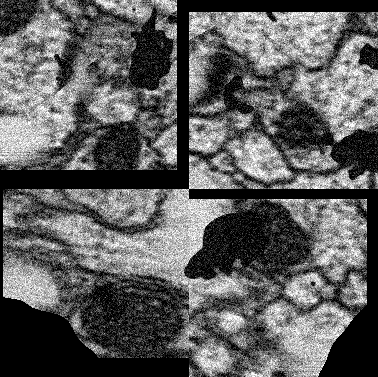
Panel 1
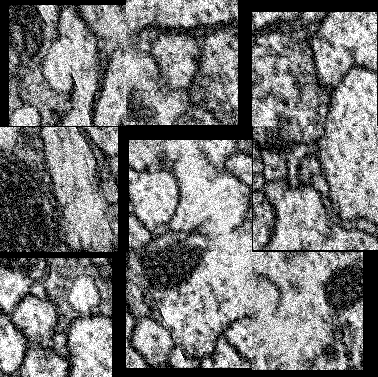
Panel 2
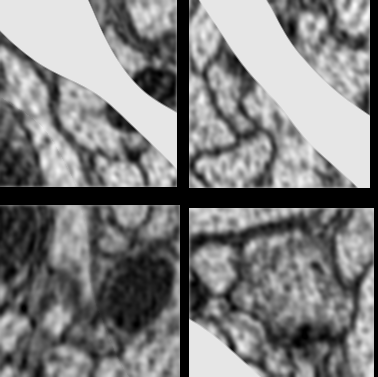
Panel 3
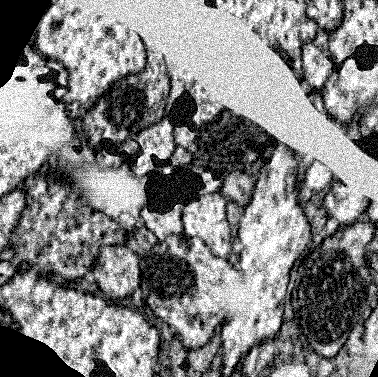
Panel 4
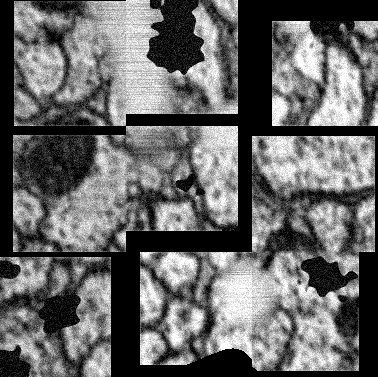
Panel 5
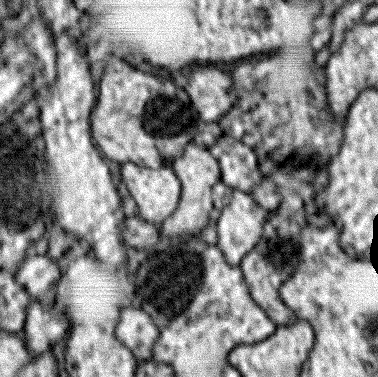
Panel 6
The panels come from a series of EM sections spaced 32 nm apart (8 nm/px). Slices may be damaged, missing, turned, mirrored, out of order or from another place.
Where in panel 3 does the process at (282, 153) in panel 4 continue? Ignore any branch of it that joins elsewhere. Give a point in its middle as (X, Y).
(79, 240)

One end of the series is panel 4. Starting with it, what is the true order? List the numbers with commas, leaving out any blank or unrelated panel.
4, 1, 6, 3, 5, 2

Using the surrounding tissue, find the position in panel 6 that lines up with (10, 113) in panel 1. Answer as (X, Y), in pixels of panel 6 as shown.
(196, 22)

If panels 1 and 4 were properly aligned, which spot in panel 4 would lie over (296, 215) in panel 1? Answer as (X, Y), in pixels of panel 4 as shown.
(208, 113)

